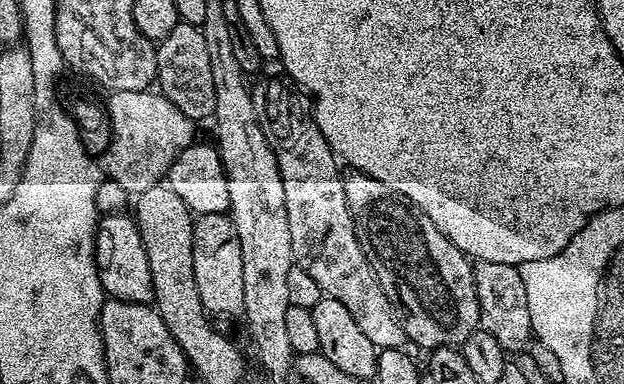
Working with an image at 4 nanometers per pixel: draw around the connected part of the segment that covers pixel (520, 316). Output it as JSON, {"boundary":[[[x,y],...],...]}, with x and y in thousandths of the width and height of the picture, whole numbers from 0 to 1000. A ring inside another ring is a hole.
{"boundary":[[[760,680],[758,695],[763,779],[769,799],[769,852],[782,862],[782,872],[795,872],[795,893],[801,893],[813,922],[829,924],[843,914],[856,878],[856,854],[846,820],[846,768],[840,758],[840,727],[833,727],[830,693]]]}

